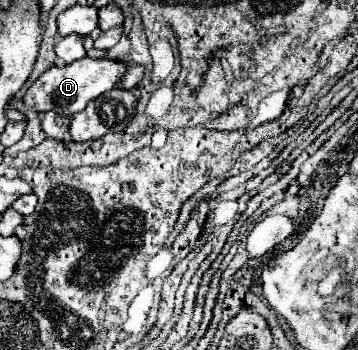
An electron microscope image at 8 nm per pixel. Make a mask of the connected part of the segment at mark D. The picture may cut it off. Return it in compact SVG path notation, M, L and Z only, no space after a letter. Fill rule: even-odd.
M90 57L74 61L72 65L52 67L48 71L44 71L44 75L40 75L30 85L30 89L24 95L24 103L34 107L40 113L56 111L60 115L74 115L74 113L82 111L84 105L88 105L90 101L100 97L104 91L110 91L110 89L118 87L118 83L126 75L126 71L128 71L128 65L122 63L122 61L90 59Z

